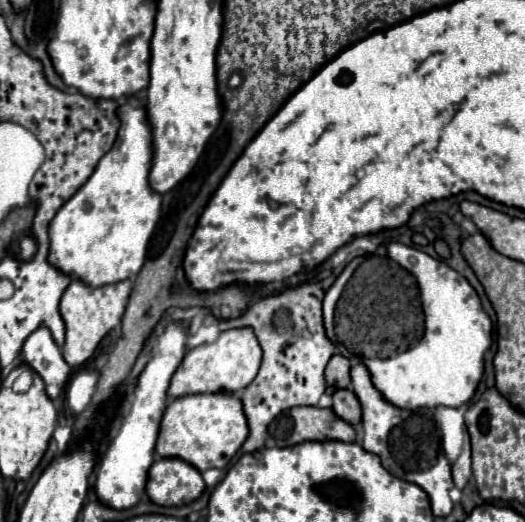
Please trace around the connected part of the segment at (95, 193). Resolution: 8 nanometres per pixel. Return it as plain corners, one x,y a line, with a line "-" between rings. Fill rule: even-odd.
123,104
119,118
121,128
115,146
99,160
89,180
59,208
49,224
49,264
61,270
65,276
77,278
95,288
137,276
141,264
145,262
149,238
161,214
161,196
149,188
147,180
151,168
151,128
145,116
145,108
131,108
129,104
-
85,202
91,204
91,210
85,210

